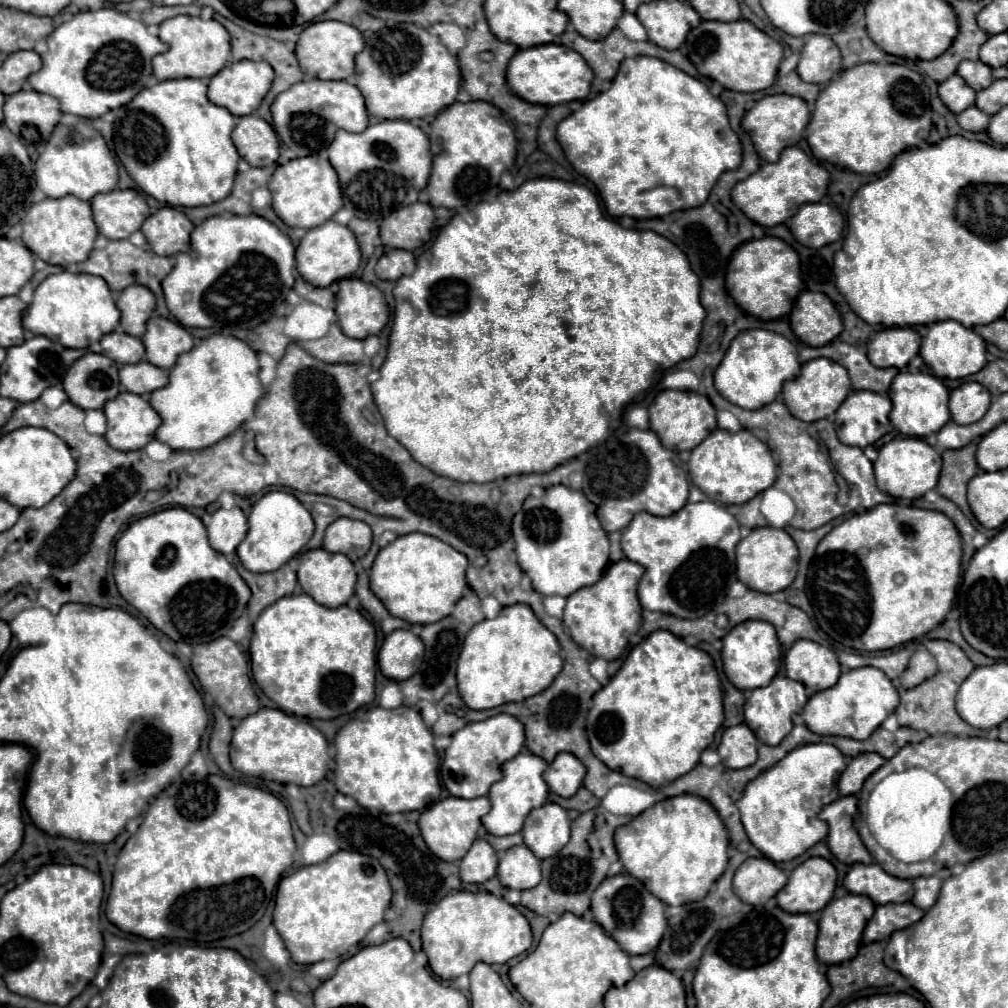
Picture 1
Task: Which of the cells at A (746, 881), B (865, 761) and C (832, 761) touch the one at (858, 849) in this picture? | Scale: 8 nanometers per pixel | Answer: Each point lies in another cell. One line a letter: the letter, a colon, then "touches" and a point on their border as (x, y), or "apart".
A: apart
B: touches (848, 795)
C: touches (824, 819)

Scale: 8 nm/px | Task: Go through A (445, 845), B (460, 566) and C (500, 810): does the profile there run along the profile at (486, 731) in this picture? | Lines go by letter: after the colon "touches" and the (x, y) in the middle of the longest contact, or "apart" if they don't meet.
A: touches (468, 798)
B: apart
C: touches (502, 771)

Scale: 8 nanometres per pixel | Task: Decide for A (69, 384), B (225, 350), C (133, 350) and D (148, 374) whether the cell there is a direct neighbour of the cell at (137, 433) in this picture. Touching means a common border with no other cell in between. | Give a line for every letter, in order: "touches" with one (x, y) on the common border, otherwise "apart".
A: touches (112, 398)
B: touches (157, 413)
C: apart
D: touches (135, 393)

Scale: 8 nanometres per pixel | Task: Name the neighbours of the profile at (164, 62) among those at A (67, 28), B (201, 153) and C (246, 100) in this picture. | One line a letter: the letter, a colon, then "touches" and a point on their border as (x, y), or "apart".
A: touches (158, 53)
B: touches (181, 77)
C: touches (217, 72)

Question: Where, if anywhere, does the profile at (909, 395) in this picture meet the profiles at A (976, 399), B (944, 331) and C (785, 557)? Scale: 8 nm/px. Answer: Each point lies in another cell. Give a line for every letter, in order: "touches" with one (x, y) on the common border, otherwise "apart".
A: touches (948, 407)
B: touches (933, 374)
C: apart

